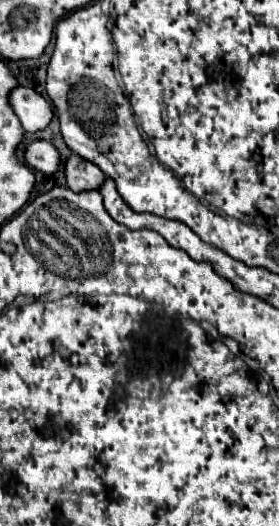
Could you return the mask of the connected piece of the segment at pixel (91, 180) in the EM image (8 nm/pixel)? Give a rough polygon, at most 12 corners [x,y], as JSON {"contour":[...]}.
{"contour":[[78,155],[66,161],[74,193],[98,191],[106,175]]}

